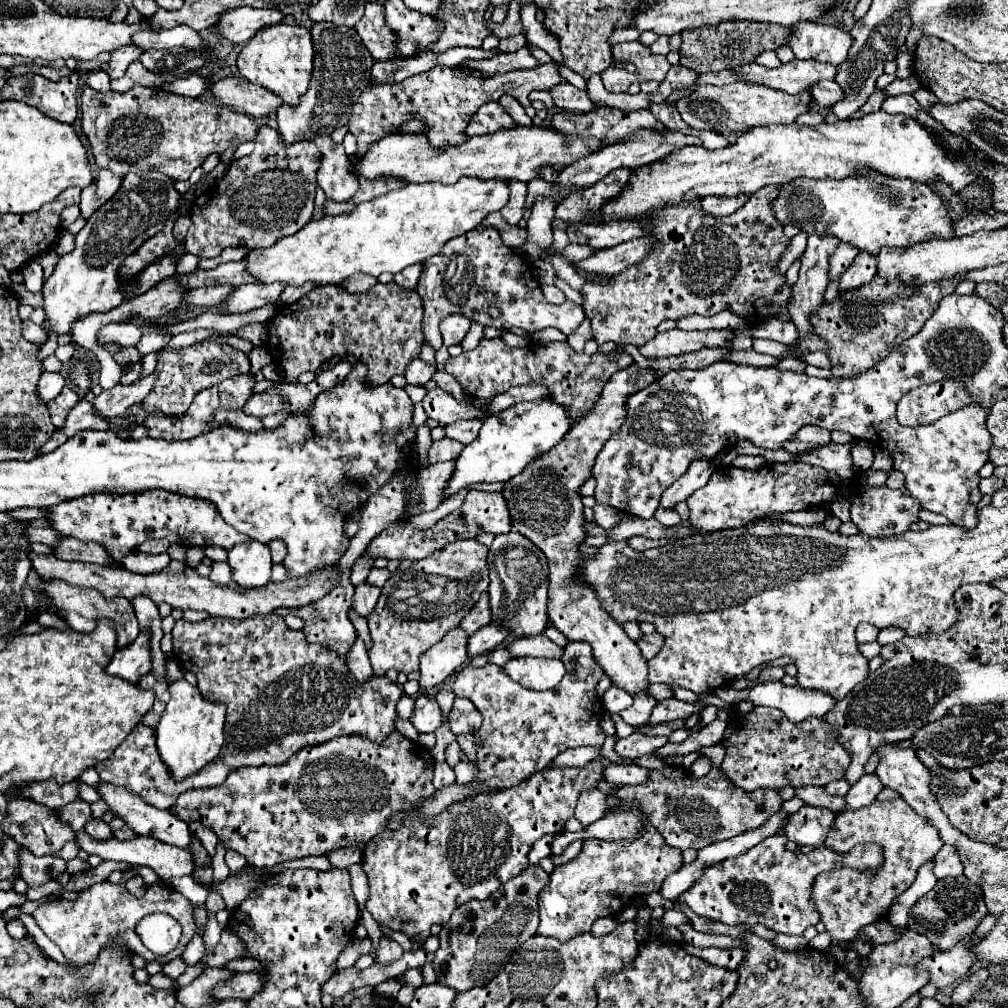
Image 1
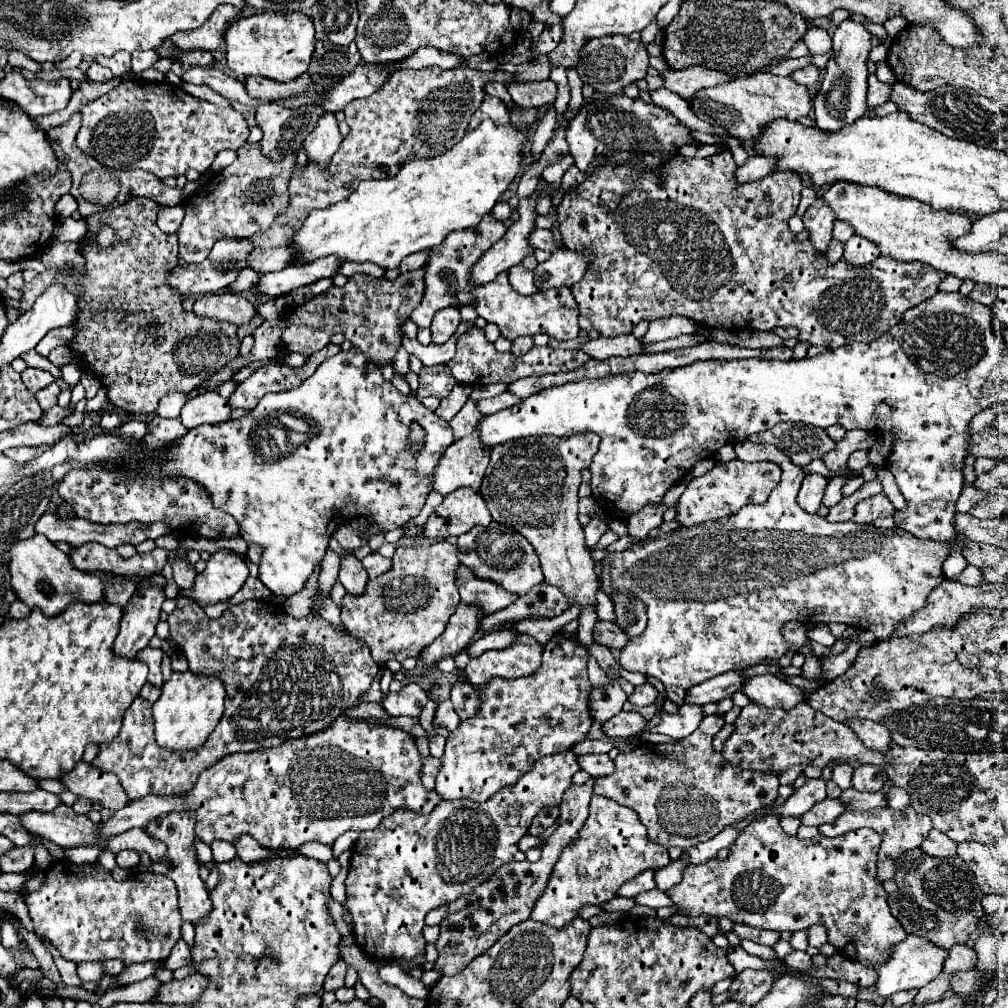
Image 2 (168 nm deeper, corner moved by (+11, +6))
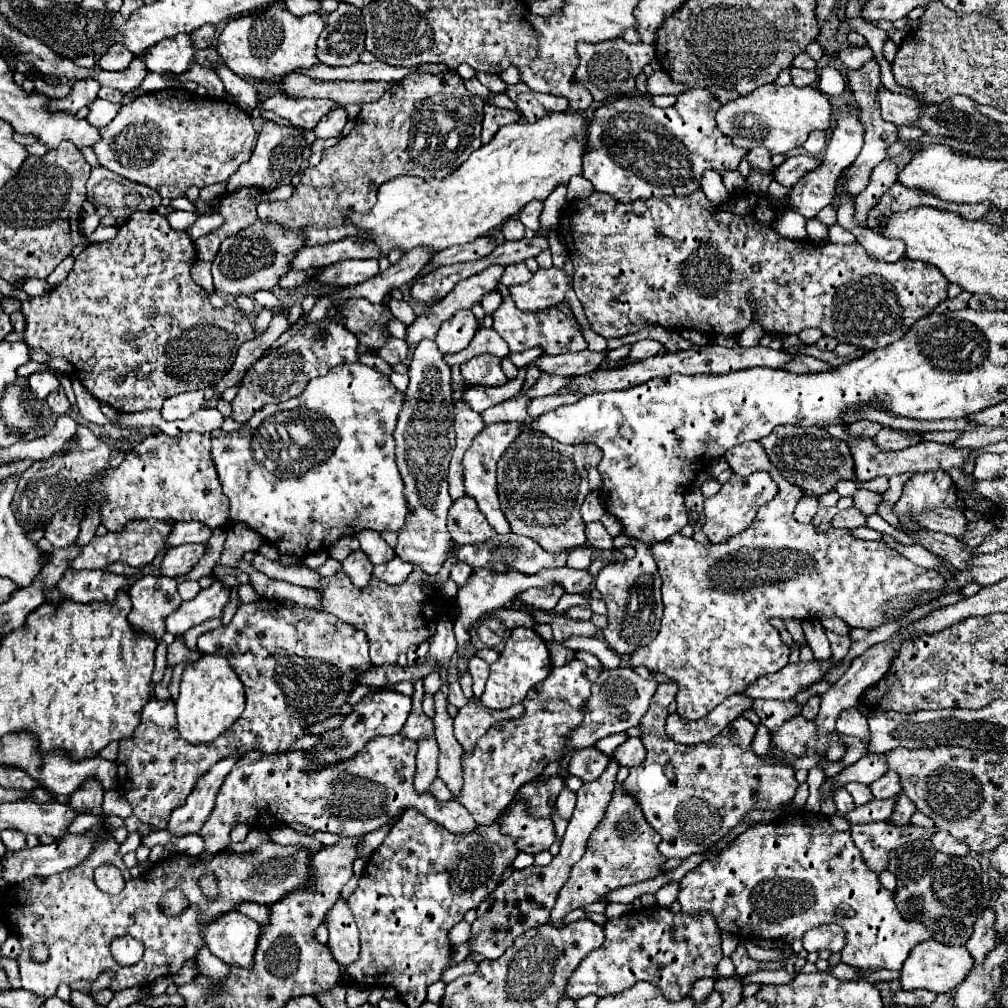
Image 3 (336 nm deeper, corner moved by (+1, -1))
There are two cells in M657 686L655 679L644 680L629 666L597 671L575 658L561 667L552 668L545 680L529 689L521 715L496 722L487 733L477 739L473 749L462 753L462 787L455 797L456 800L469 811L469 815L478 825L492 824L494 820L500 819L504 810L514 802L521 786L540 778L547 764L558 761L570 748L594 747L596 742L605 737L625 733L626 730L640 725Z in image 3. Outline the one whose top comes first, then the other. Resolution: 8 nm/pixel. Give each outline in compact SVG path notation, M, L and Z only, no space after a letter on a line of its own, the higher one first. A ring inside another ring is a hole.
M569 660L561 667L554 667L549 676L529 689L524 699L524 711L517 718L501 720L493 724L487 733L477 739L473 749L462 753L462 787L455 797L469 811L477 824L489 825L500 819L504 810L514 802L517 790L524 784L540 778L547 764L558 761L565 754L568 738L576 732L585 719L586 704L591 699L591 688L600 671L590 668L582 660Z
M629 666L615 670L600 671L597 681L591 688L591 699L586 704L585 719L576 732L568 738L565 752L570 748L585 749L594 747L594 744L605 737L612 736L640 725L641 718L650 706L652 696L658 686L655 679L644 680Z

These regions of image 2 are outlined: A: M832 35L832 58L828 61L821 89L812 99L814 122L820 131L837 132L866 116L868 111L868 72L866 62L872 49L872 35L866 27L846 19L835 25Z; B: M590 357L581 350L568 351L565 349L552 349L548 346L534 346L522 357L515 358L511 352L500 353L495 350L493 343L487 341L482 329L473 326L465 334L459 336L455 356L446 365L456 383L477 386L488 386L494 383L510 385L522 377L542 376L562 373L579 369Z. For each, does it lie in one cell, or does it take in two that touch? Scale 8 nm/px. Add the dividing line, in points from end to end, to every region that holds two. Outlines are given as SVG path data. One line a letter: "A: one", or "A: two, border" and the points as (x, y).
A: one
B: one

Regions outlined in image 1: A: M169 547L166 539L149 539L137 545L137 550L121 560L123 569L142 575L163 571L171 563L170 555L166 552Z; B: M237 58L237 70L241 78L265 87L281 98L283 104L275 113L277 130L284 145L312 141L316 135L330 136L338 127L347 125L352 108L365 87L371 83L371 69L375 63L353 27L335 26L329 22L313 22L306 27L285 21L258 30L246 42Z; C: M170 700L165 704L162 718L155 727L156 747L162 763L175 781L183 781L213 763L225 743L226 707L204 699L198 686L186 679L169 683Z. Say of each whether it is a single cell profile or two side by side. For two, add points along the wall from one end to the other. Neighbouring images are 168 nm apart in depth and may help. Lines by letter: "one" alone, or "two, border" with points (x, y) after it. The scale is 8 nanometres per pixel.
A: two, border (136, 550), (150, 554), (166, 553)
B: two, border (308, 26), (313, 49), (310, 79), (306, 89), (293, 107), (282, 104)
C: one

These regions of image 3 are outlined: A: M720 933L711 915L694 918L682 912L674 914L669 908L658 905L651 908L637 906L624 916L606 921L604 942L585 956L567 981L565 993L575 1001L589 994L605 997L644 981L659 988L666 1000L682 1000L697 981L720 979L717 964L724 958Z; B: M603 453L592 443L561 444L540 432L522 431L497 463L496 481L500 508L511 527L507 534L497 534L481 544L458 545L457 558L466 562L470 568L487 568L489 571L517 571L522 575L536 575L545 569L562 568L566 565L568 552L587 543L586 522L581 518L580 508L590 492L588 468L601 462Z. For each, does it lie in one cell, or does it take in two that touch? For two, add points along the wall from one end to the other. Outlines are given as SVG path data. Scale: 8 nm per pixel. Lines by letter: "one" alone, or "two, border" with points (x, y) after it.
A: one
B: two, border (511, 531), (531, 537), (550, 554), (566, 554)

